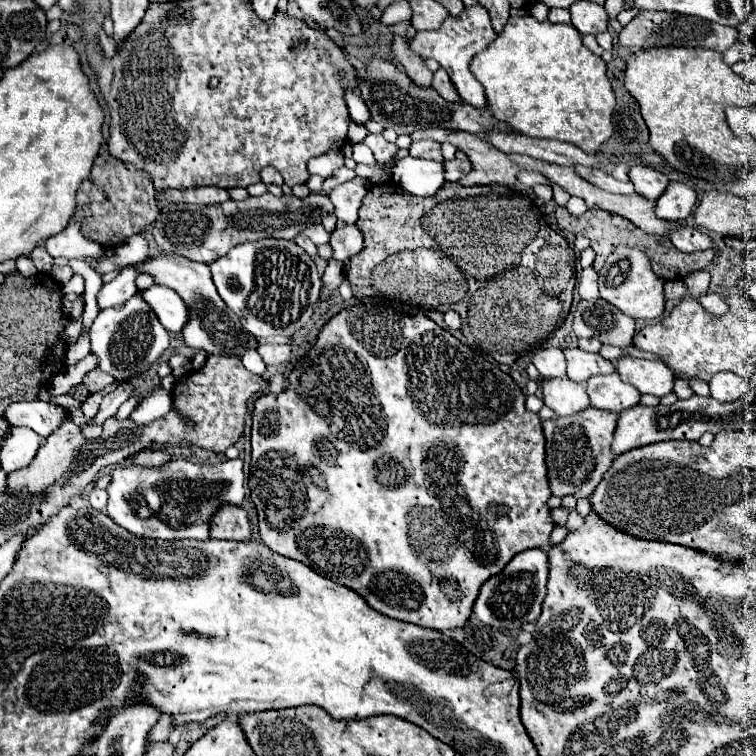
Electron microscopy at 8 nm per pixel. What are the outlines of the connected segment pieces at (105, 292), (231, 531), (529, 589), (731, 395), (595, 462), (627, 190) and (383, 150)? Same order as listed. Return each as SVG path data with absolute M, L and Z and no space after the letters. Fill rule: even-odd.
M126 267L124 271L120 271L120 275L110 281L110 283L104 283L102 289L98 291L96 295L96 301L98 301L98 309L108 309L108 307L118 307L122 303L126 303L138 289L136 289L136 283L134 283L134 277L138 275L136 269L132 267Z
M224 505L216 515L212 515L210 523L212 539L234 539L234 541L250 541L252 527L248 521L248 513L244 507Z
M528 549L512 557L512 561L504 567L504 571L492 575L482 587L480 595L474 603L474 615L490 625L510 631L520 631L524 623L536 621L542 609L542 601L546 597L546 581L548 581L548 557L542 549Z
M718 373L710 379L710 395L720 403L730 403L746 393L746 381L734 373Z
M586 409L570 417L556 417L542 423L546 437L546 467L550 491L556 497L572 495L576 499L592 495L602 475L614 461L612 455L612 437L616 429L618 415L602 409Z
M574 167L574 169L582 179L586 179L588 183L592 183L608 193L616 193L616 195L632 195L634 193L634 187L630 181L628 183L616 181L612 175L608 175L602 169L596 169L596 167Z
M368 135L366 139L364 139L364 143L374 151L374 157L376 157L376 161L378 163L386 163L388 159L392 159L394 155L396 155L396 151L398 151L398 147L394 145L394 143L388 143L382 135Z

